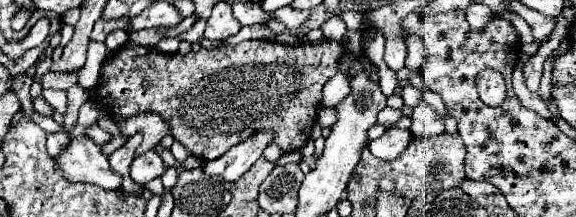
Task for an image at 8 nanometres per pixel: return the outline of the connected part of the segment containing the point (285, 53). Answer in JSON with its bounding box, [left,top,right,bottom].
[96,38,346,160]

